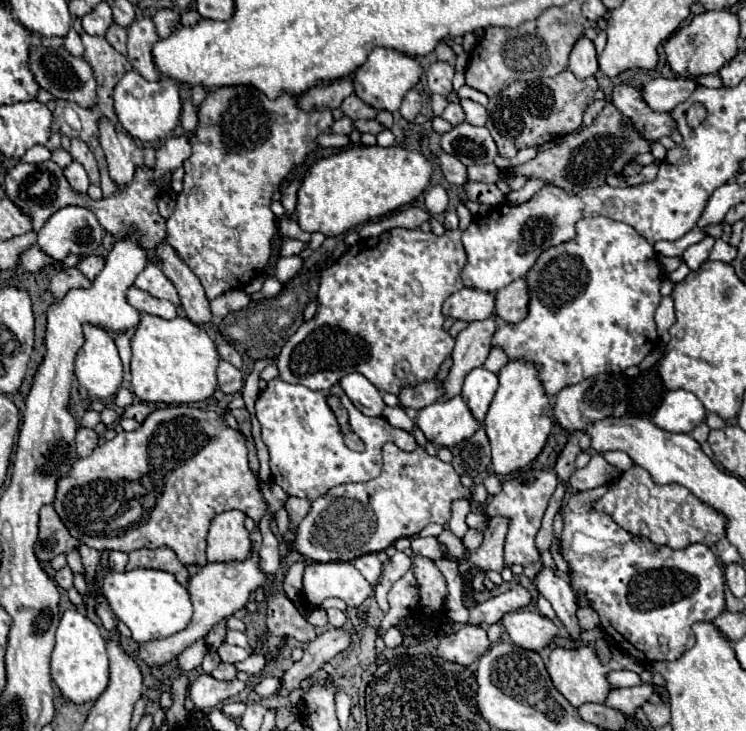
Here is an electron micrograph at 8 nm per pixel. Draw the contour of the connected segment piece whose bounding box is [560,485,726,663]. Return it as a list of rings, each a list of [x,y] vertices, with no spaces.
[[[608,485],[574,491],[564,505],[560,553],[570,567],[572,591],[576,601],[584,595],[600,615],[600,627],[624,653],[640,663],[674,661],[694,645],[692,623],[714,621],[726,611],[722,567],[704,543],[670,549],[620,529],[608,513],[592,509],[606,489]]]

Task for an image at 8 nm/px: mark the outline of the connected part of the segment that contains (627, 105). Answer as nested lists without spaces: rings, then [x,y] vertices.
[[[616,85],[612,91],[612,105],[616,105],[616,109],[620,109],[620,115],[624,117],[624,121],[632,121],[632,125],[636,125],[636,129],[640,129],[640,137],[648,137],[648,141],[658,141],[664,135],[670,135],[676,129],[674,119],[670,117],[670,113],[654,113],[640,97],[640,91],[630,87],[630,85]]]

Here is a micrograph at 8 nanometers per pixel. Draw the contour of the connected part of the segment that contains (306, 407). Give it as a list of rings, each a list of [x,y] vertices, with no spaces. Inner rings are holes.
[[[272,379],[256,399],[256,417],[262,425],[262,439],[270,451],[270,469],[274,483],[278,483],[288,495],[308,497],[312,501],[336,485],[376,479],[380,475],[382,447],[388,441],[398,441],[398,447],[402,451],[416,449],[414,437],[408,431],[394,429],[382,417],[372,419],[362,415],[346,397],[344,389],[340,389],[340,385],[334,385],[330,391],[312,391],[304,385]],[[328,393],[338,395],[342,405],[352,415],[352,431],[362,437],[364,443],[362,453],[356,453],[344,445],[340,425],[326,405]]]

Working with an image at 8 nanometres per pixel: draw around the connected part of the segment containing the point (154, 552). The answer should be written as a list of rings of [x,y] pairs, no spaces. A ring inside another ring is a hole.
[[[160,547],[160,549],[136,549],[130,553],[130,561],[126,565],[126,571],[132,569],[160,569],[160,571],[168,571],[176,577],[178,583],[186,585],[188,583],[188,571],[186,567],[178,561],[176,553],[172,549]]]

